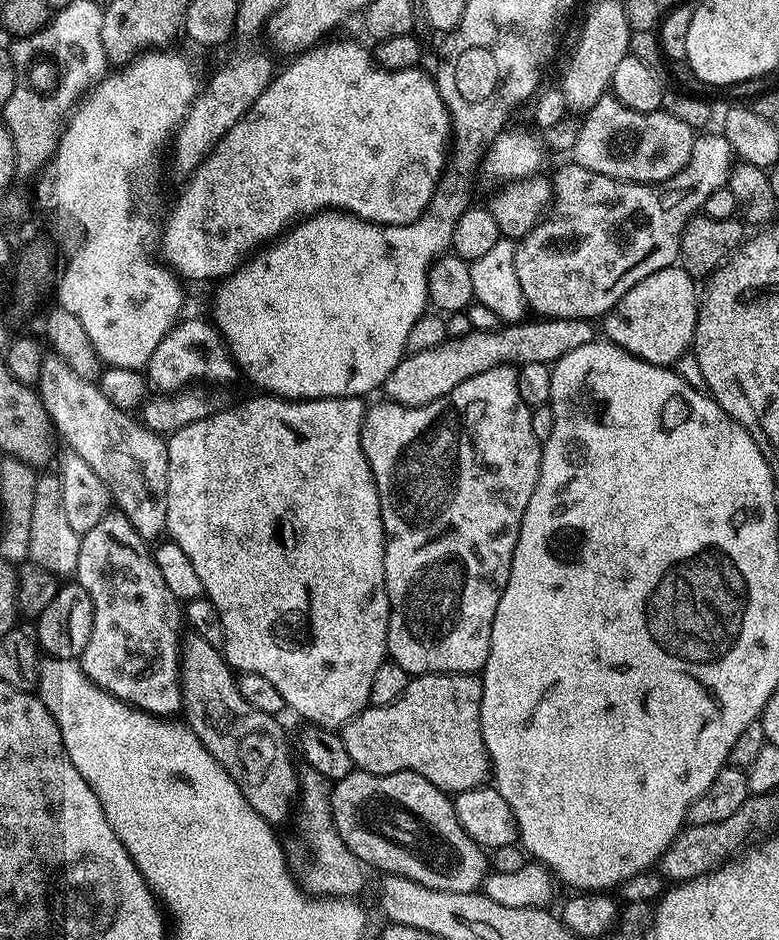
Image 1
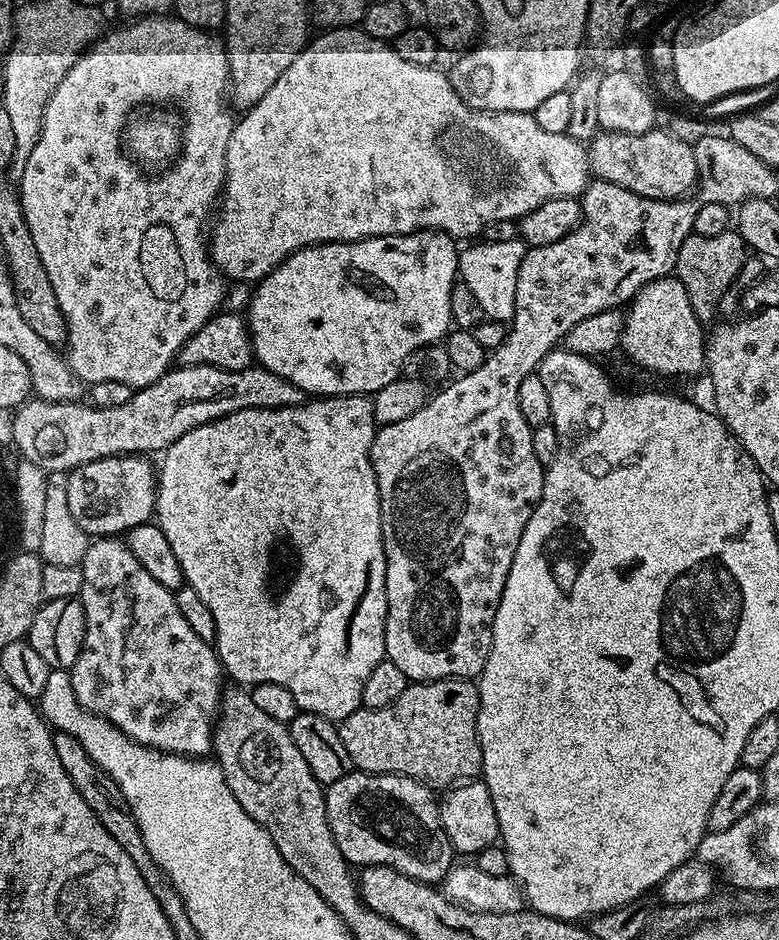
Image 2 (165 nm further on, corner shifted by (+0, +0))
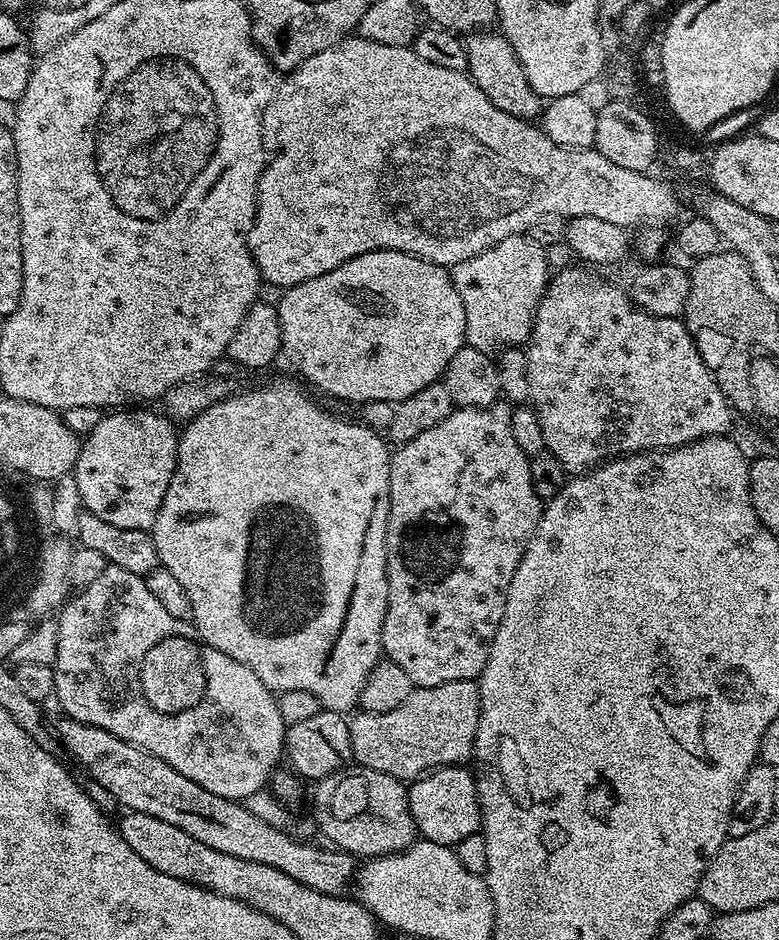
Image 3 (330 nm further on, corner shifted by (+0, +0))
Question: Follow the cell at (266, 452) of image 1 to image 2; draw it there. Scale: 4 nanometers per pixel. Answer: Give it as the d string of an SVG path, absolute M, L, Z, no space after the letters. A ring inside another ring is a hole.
M312 398L298 406L289 408L251 408L250 410L238 410L229 416L218 418L209 424L198 426L178 442L171 444L163 453L164 461L158 464L158 483L156 485L156 511L155 523L160 525L162 534L166 534L166 542L170 542L170 550L174 550L174 558L178 558L178 566L182 566L185 585L197 592L198 598L206 602L210 608L210 614L214 616L214 630L216 631L216 655L220 658L223 671L233 676L235 683L240 686L251 686L262 682L278 682L278 686L286 686L290 694L294 694L294 702L298 702L301 712L313 712L322 718L333 722L342 722L350 714L354 714L362 707L362 686L366 686L366 678L374 671L378 662L386 659L384 654L384 631L386 630L386 618L388 617L388 599L386 598L386 554L384 553L384 539L382 538L382 522L380 521L380 495L378 494L378 482L374 478L374 466L372 465L372 439L376 436L378 425L368 412L368 404L362 402L346 402L343 398Z

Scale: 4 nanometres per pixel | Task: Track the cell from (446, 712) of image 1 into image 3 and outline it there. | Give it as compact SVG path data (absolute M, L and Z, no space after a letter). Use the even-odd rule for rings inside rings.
M459 680L429 688L413 687L402 706L386 710L386 714L361 711L359 715L353 715L348 725L353 761L360 768L411 782L435 769L464 766L473 759L480 721L480 685L476 680Z

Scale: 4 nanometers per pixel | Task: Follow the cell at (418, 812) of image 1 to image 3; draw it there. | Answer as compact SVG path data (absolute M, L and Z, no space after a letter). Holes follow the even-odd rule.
M360 768L335 772L315 785L316 797L312 804L316 807L316 824L324 831L324 836L329 840L329 845L335 846L339 851L350 852L357 858L375 858L389 856L401 852L414 843L418 833L416 823L410 814L408 805L408 788L405 781L395 780L390 774L375 772L369 768Z

